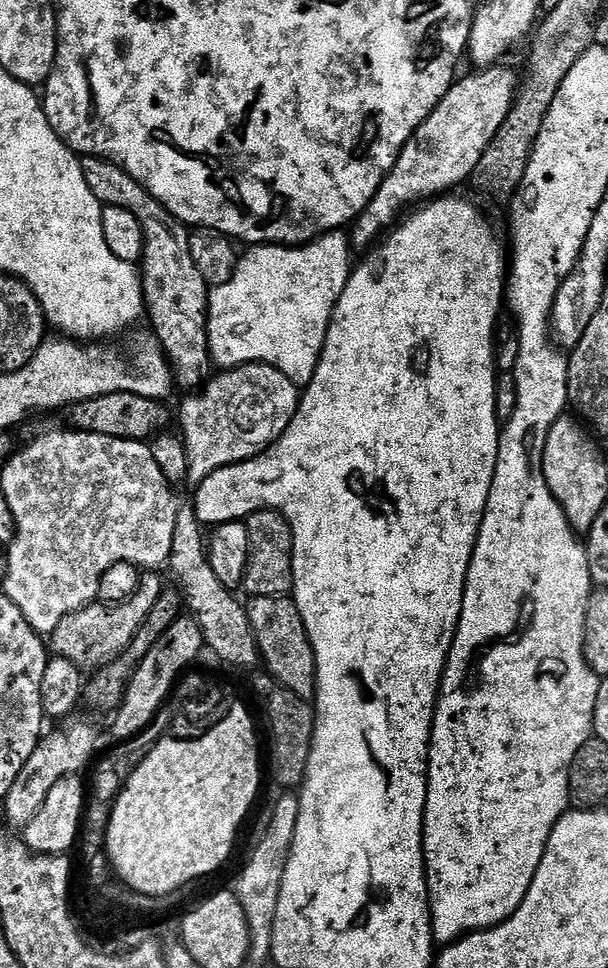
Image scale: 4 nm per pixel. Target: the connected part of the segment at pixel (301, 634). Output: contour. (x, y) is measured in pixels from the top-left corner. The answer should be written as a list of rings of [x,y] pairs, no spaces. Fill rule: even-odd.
[[[258,596],[251,603],[247,605],[248,617],[263,663],[268,663],[267,671],[289,692],[296,692],[303,700],[311,701],[316,695],[316,655],[295,599]]]

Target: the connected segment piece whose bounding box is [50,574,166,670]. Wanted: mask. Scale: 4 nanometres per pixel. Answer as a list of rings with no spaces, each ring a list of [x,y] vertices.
[[[141,575],[140,588],[129,600],[113,605],[107,602],[93,602],[82,610],[62,618],[62,622],[58,622],[58,626],[50,634],[51,651],[57,657],[76,664],[81,670],[104,670],[109,664],[116,663],[128,651],[136,633],[148,621],[154,606],[165,591],[166,585],[156,576],[159,575]]]

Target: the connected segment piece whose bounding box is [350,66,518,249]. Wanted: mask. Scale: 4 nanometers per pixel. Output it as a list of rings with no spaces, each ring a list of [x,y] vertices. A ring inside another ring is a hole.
[[[504,67],[476,70],[473,76],[461,75],[422,126],[418,126],[364,213],[354,221],[350,238],[357,249],[367,249],[377,237],[387,233],[401,219],[407,204],[416,206],[451,193],[455,184],[475,173],[478,162],[482,162],[482,154],[486,154],[486,146],[490,146],[494,134],[502,130],[502,122],[506,122],[518,97],[516,76]]]

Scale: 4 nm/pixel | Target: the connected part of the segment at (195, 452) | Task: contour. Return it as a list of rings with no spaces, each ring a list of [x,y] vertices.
[[[244,364],[241,368],[229,368],[216,375],[195,394],[189,395],[192,397],[181,406],[180,416],[178,412],[178,422],[180,420],[185,430],[182,436],[187,450],[190,480],[196,486],[214,470],[249,460],[275,444],[276,439],[292,425],[302,395],[301,389],[294,382],[290,382],[286,374],[269,364]]]

